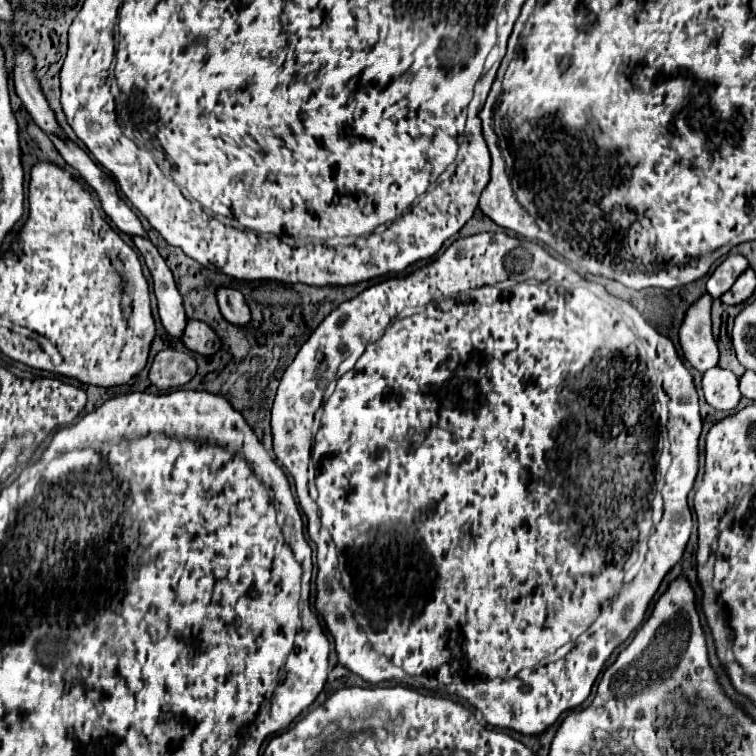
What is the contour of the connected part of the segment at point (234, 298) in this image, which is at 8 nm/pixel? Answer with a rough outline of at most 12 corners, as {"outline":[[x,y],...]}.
{"outline":[[232,288],[218,290],[222,316],[236,326],[252,320],[244,296]]}

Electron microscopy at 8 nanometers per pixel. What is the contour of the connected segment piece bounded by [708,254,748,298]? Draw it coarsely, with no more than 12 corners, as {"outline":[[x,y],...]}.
{"outline":[[740,254],[726,256],[708,278],[708,292],[720,298],[748,268]]}

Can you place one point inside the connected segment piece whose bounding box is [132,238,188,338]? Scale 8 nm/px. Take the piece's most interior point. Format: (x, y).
(172, 314)

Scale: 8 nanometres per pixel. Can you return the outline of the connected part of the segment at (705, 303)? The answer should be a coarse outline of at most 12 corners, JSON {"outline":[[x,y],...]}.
{"outline":[[712,298],[690,306],[680,328],[686,360],[702,374],[718,366]]}

